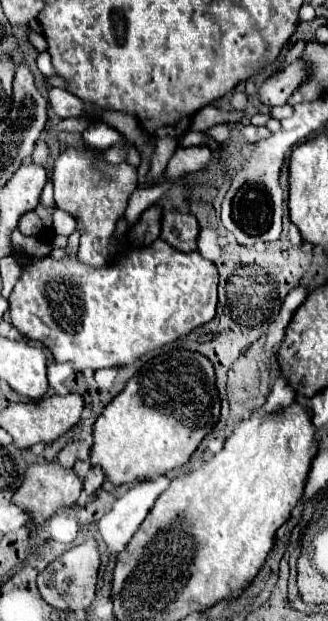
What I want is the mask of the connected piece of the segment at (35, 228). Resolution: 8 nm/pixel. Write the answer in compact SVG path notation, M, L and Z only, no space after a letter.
M28 211L20 217L20 223L18 223L18 229L20 233L24 235L38 235L42 231L42 221L40 217L34 213L34 211Z

